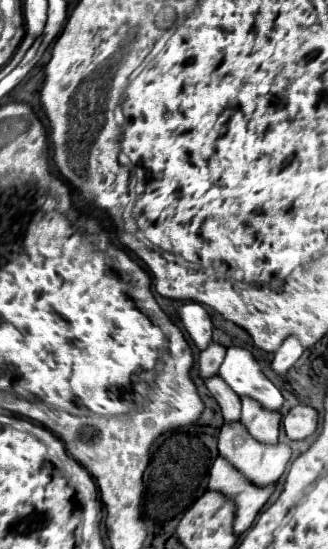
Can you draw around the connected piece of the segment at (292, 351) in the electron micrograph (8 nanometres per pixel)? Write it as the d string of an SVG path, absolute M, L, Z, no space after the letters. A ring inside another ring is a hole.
M288 336L288 338L284 340L284 344L282 344L282 346L276 350L276 354L274 354L274 360L272 360L274 372L286 374L286 372L294 366L294 362L302 356L302 352L304 352L304 348L302 348L300 340L298 340L296 336Z

